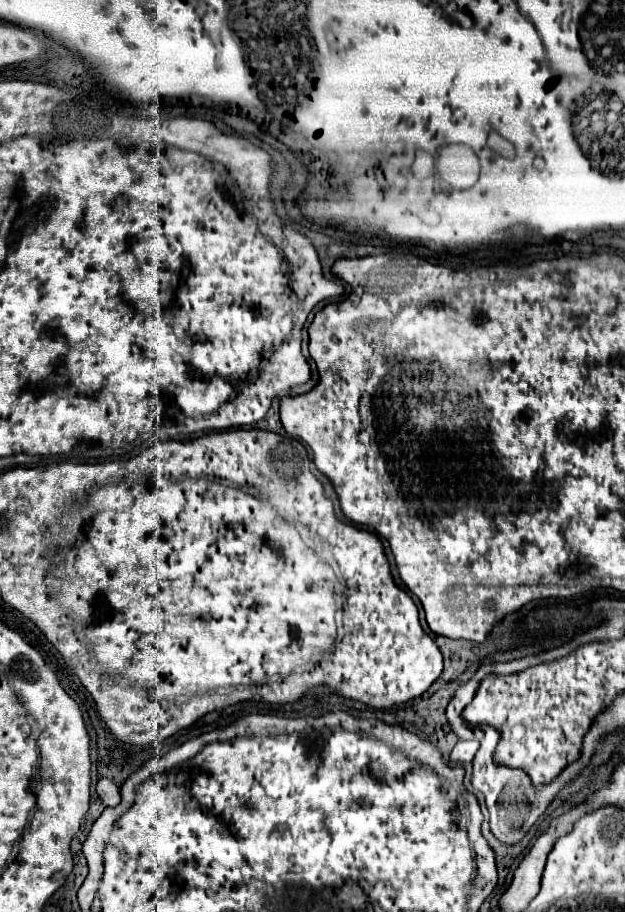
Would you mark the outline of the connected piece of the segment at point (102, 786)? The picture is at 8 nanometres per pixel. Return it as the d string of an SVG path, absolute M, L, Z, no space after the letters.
M102 778L96 786L96 792L106 806L118 806L120 804L120 786L114 780Z

